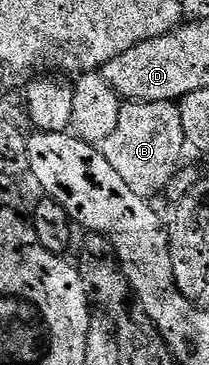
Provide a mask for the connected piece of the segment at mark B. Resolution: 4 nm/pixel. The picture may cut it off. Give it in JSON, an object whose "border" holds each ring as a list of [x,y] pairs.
{"border":[[[134,100],[120,105],[117,128],[113,128],[111,135],[102,142],[101,149],[105,160],[113,164],[117,176],[121,176],[121,180],[125,180],[125,184],[129,184],[133,192],[137,192],[142,198],[150,199],[151,194],[157,193],[174,176],[175,165],[178,164],[183,150],[185,151],[178,105],[175,102],[137,102]]]}

